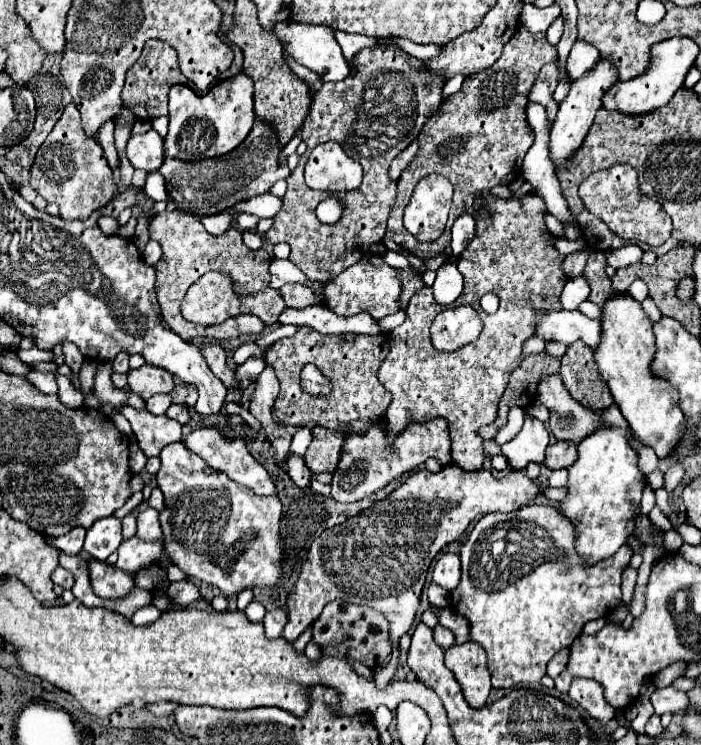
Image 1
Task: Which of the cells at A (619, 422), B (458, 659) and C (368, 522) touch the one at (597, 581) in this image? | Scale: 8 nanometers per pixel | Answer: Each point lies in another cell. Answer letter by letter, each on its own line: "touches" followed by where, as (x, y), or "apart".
A: touches (574, 544)
B: touches (487, 660)
C: touches (507, 512)

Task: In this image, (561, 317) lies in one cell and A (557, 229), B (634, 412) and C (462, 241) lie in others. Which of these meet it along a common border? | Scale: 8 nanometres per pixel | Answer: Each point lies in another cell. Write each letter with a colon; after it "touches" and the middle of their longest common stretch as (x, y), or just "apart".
A: apart
B: touches (600, 336)
C: apart

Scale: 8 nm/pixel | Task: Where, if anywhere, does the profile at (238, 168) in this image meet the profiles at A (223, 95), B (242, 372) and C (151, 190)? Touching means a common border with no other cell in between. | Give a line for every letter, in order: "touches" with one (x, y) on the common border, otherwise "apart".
A: touches (213, 157)
B: apart
C: touches (165, 184)

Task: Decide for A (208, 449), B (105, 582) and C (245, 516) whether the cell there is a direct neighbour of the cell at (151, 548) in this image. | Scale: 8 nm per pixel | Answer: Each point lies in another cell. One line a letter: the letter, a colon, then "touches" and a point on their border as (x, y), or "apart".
A: apart
B: touches (123, 570)
C: touches (150, 540)

